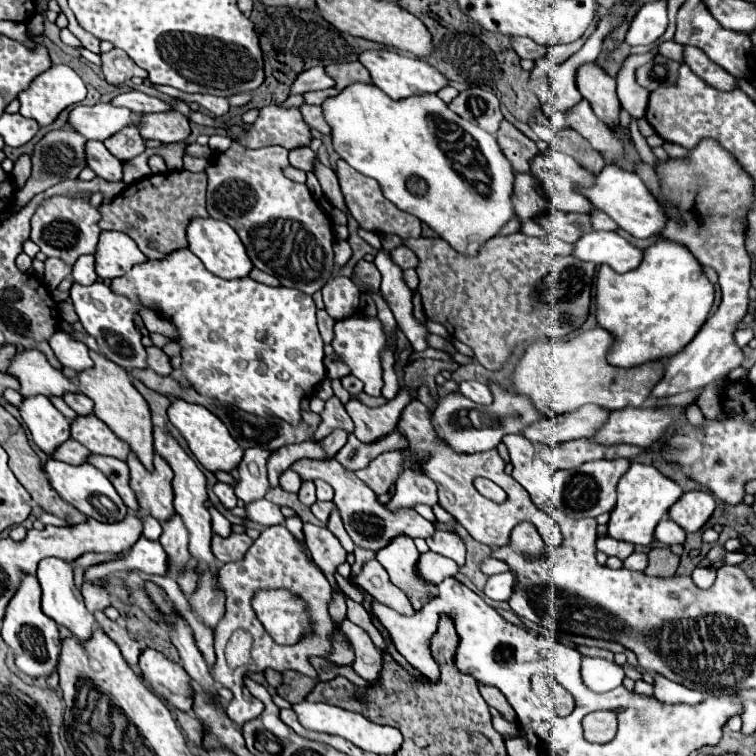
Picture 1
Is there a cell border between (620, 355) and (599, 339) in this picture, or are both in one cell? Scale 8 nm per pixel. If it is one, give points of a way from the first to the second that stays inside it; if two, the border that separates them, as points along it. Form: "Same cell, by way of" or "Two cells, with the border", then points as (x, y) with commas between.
Two cells, with the border (599, 327), (606, 329), (613, 336), (614, 343), (609, 347), (606, 356), (607, 361), (612, 366), (633, 368), (644, 365), (649, 361), (663, 361)

